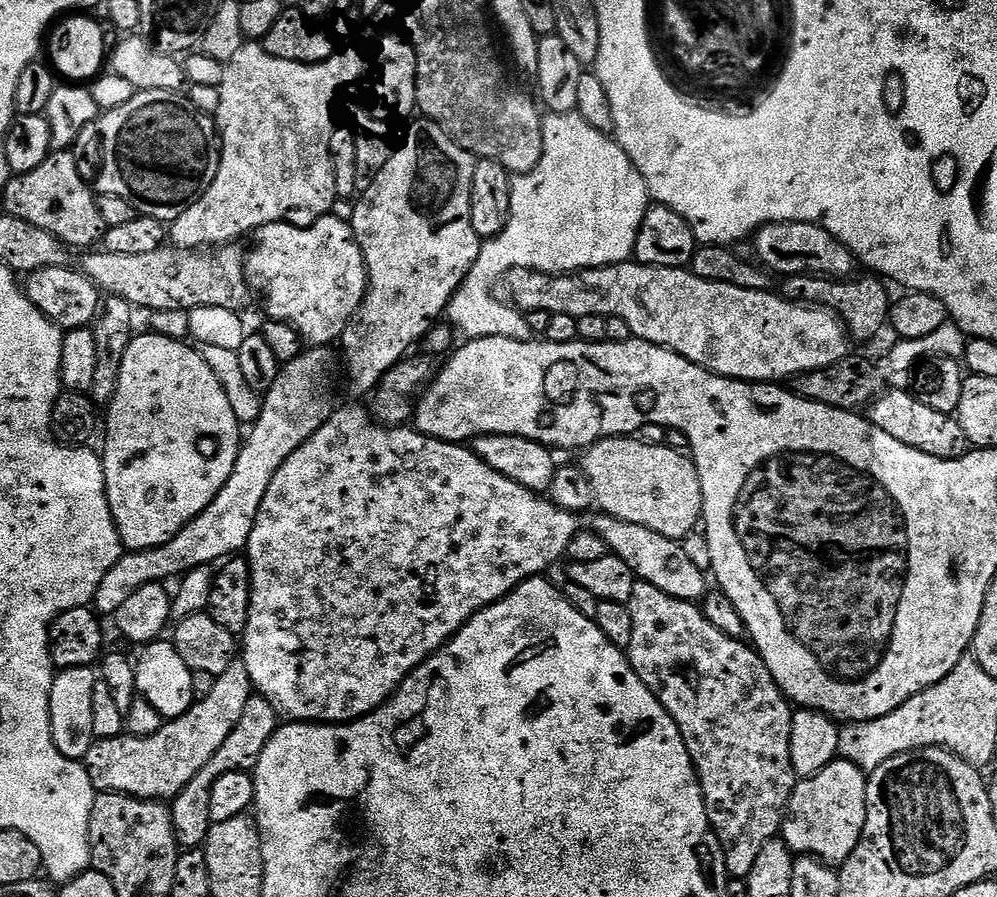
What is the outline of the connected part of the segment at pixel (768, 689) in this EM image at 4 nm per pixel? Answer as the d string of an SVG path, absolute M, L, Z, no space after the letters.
M642 580L634 586L634 594L628 599L627 605L634 618L634 639L630 641L630 646L626 649L628 660L632 663L632 668L638 674L638 678L642 678L642 682L655 694L658 702L662 702L662 706L668 711L670 718L674 718L674 722L686 742L686 750L696 768L696 777L700 779L700 789L704 795L708 821L712 823L712 830L716 833L718 842L724 851L724 861L729 877L747 878L750 870L754 870L754 861L758 859L758 853L762 851L762 846L766 846L766 842L777 839L781 835L788 800L798 783L798 777L792 768L792 759L790 758L790 726L792 725L793 705L778 686L778 682L774 682L766 662L755 647L749 646L747 643L744 645L743 639L727 636L722 634L722 630L710 626L710 622L706 622L703 611L693 601L674 598L670 594L658 590L658 586L650 586L650 582Z

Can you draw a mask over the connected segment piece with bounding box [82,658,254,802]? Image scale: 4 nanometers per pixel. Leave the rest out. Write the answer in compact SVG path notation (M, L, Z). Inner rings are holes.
M237 658L232 663L230 670L216 678L214 682L214 694L210 698L196 700L191 708L176 719L169 719L158 730L158 734L150 734L150 738L138 738L121 734L109 740L97 740L90 746L90 750L83 758L84 769L90 774L90 782L96 787L97 793L121 792L123 796L137 796L140 800L158 800L171 802L190 782L194 782L194 774L218 754L222 742L230 738L230 730L238 726L238 718L242 718L242 710L246 710L246 702L253 696L254 689L252 679L246 670L243 659Z

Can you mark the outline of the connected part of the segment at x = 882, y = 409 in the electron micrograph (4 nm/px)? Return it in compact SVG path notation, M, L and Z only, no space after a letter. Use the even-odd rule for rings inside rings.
M900 388L885 390L872 401L866 412L878 430L886 430L890 438L898 438L906 446L914 450L922 450L922 454L930 454L934 458L946 458L969 451L970 445L962 426L955 415L947 416L942 410L934 410L931 406L922 406L918 398L912 396L911 391Z

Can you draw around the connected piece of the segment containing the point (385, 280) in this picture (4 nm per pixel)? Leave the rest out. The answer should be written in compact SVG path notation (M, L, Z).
M427 118L419 119L411 121L413 124L409 126L408 133L404 136L404 141L401 144L397 143L393 147L390 162L386 162L386 166L382 166L379 174L372 180L369 180L367 188L359 193L358 199L355 201L354 218L350 221L352 235L356 244L362 250L364 265L368 271L368 292L364 295L364 303L358 306L358 310L350 318L346 330L338 341L339 347L344 347L344 364L348 367L348 380L352 383L352 392L356 396L366 395L365 397L367 397L369 394L375 393L377 386L380 385L380 379L395 364L399 364L401 360L405 359L413 351L411 348L415 344L417 347L423 341L426 333L434 326L434 322L439 321L447 313L448 304L451 302L452 297L455 296L456 291L460 289L460 285L464 283L465 278L471 273L480 253L482 241L479 234L474 230L474 222L470 222L470 198L472 197L474 166L476 165L477 157L473 156L471 152L467 152L462 146L458 146L454 140L445 134L443 128L439 124L435 124L433 120Z

